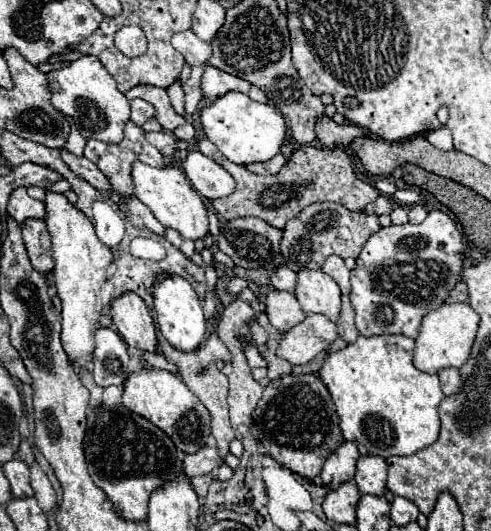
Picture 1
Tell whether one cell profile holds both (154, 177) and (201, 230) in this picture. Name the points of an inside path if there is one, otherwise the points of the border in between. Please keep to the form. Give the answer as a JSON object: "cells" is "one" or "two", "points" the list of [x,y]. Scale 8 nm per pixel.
{"cells":"one","points":[[197,234]]}

